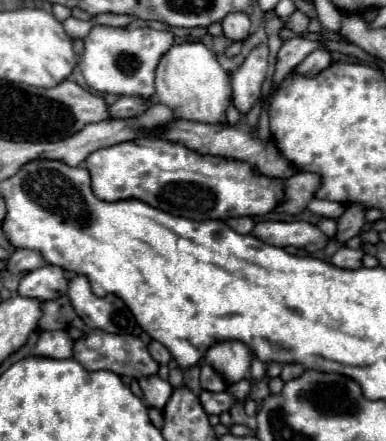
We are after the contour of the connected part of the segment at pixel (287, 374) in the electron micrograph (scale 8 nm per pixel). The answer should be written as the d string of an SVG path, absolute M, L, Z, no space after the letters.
M284 364L284 366L282 366L282 374L280 374L280 378L282 378L284 382L286 382L286 380L292 380L292 378L300 376L302 370L304 370L302 364Z

